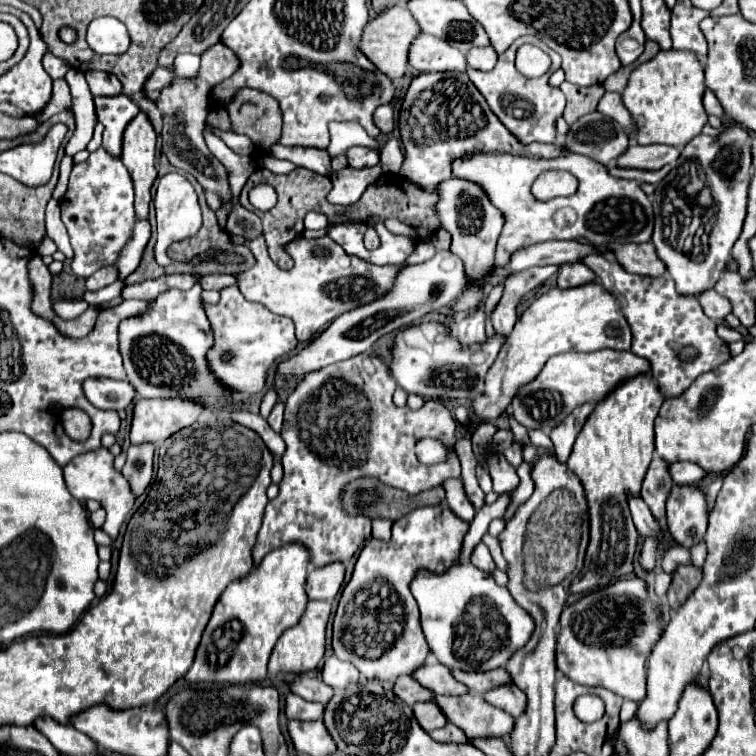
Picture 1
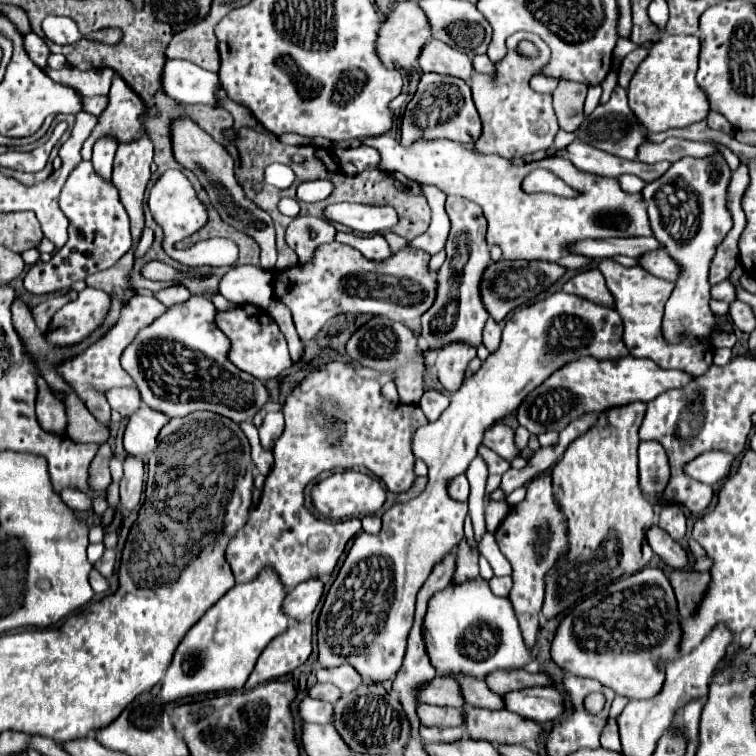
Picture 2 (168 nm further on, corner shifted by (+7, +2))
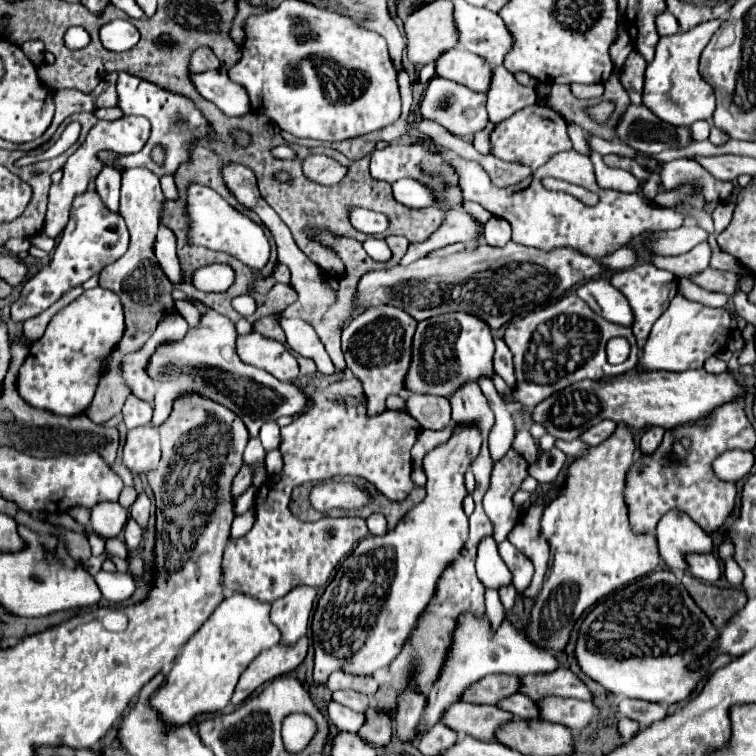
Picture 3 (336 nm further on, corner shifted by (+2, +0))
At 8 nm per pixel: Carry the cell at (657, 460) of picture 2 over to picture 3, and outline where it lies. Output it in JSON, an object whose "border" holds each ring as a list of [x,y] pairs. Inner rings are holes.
{"border":[[[647,428],[647,432],[641,436],[641,452],[655,452],[663,440],[663,432],[663,428]]]}

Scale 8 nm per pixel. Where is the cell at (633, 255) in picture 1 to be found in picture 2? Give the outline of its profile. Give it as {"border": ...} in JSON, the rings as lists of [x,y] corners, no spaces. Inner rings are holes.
{"border":[[[650,250],[648,254],[640,256],[638,264],[648,270],[650,274],[664,278],[664,280],[676,280],[676,262],[672,262],[672,258],[668,258],[668,254],[664,254],[664,250]]]}

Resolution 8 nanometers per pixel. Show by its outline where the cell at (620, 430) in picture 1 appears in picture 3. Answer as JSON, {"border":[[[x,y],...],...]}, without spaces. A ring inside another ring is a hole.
{"border":[[[625,424],[605,440],[577,458],[567,472],[567,482],[551,504],[547,504],[539,532],[553,550],[551,572],[533,602],[525,636],[535,646],[557,654],[569,644],[571,630],[581,614],[609,592],[647,576],[659,566],[655,536],[633,536],[625,510],[625,472],[637,460],[639,450]]]}

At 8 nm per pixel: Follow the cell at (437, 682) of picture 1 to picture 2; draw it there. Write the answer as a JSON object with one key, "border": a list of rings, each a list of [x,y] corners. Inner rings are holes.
{"border":[[[450,674],[460,686],[460,696],[464,698],[466,704],[470,706],[480,706],[480,708],[490,708],[490,710],[500,710],[504,708],[502,696],[494,694],[482,678],[466,676],[466,674]]]}

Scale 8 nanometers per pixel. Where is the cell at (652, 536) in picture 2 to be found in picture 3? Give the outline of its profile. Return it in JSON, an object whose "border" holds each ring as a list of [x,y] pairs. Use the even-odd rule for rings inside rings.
{"border":[[[689,554],[687,556],[687,562],[689,562],[689,572],[693,576],[697,576],[699,580],[703,582],[717,582],[721,576],[723,576],[723,570],[721,570],[721,562],[715,554]]]}

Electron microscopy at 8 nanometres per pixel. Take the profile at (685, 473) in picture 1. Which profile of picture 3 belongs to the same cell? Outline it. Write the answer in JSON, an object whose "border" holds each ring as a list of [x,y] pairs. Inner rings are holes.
{"border":[[[729,450],[725,454],[721,454],[715,462],[713,462],[713,470],[721,480],[741,480],[755,464],[755,456],[753,452],[747,450]]]}

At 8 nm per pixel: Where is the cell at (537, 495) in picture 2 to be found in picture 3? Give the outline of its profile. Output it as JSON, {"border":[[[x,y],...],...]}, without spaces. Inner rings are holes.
{"border":[[[537,496],[537,502],[521,514],[517,526],[513,528],[513,532],[509,534],[509,542],[523,552],[535,566],[535,576],[531,586],[523,592],[523,596],[537,596],[537,592],[541,590],[541,580],[547,572],[547,564],[549,564],[549,544],[545,544],[545,540],[541,540],[541,534],[537,532],[537,524],[541,520],[541,512],[545,508],[545,502],[541,496]]]}

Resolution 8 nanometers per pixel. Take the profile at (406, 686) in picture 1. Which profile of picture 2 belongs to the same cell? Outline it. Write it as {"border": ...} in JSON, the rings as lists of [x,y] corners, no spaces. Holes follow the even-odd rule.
{"border":[[[436,676],[432,682],[422,684],[418,690],[418,702],[454,706],[454,708],[460,708],[464,704],[456,682],[452,678],[444,678],[444,676]]]}

